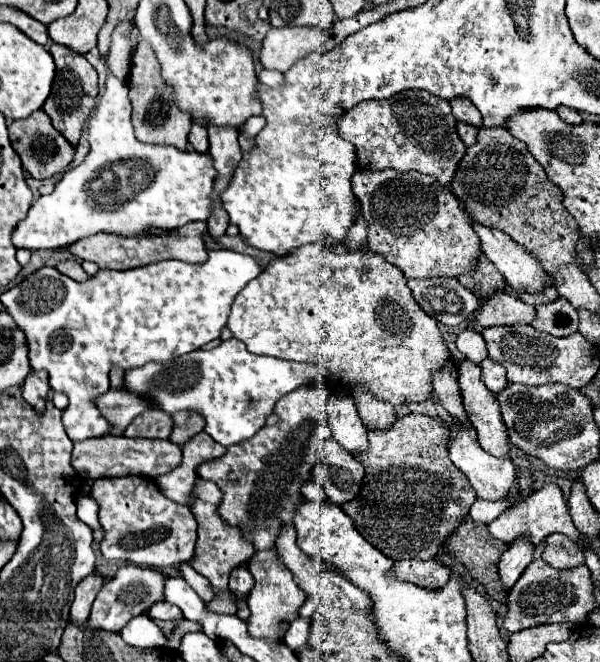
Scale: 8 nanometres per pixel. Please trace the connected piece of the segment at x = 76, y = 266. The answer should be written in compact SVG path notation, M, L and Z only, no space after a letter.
M63 260L63 262L57 264L57 270L63 272L65 276L73 278L75 282L85 282L85 280L89 280L89 274L81 268L81 264L79 264L77 260Z

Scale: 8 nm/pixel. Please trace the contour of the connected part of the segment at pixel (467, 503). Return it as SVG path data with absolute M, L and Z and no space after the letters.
M405 414L395 418L387 430L367 428L367 438L369 448L363 452L353 452L353 456L365 468L365 478L361 482L361 492L343 504L345 514L355 522L359 534L391 560L433 558L447 536L457 530L457 524L461 524L463 516L477 498L469 480L453 466L449 452L445 452L445 440L449 440L449 436L445 436L445 426L431 416Z

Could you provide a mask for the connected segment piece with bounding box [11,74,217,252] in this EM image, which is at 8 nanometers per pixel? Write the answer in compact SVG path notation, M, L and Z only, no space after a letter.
M109 74L105 82L107 90L97 106L97 112L89 118L89 144L91 150L85 160L65 172L55 184L55 190L47 196L41 196L27 212L27 216L13 230L13 246L25 250L55 250L65 248L81 238L105 232L115 236L143 236L149 230L175 230L189 222L207 222L213 212L213 182L217 180L217 170L209 154L199 152L181 152L173 146L145 144L135 138L131 126L131 102L127 98L127 84L117 76Z

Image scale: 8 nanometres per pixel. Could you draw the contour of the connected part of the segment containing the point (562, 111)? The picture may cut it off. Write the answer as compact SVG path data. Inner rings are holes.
M561 106L561 108L557 108L555 112L557 112L559 118L561 118L563 122L567 122L567 124L581 124L581 122L583 122L581 116L579 116L579 112L575 112L575 110L571 110L571 108Z

